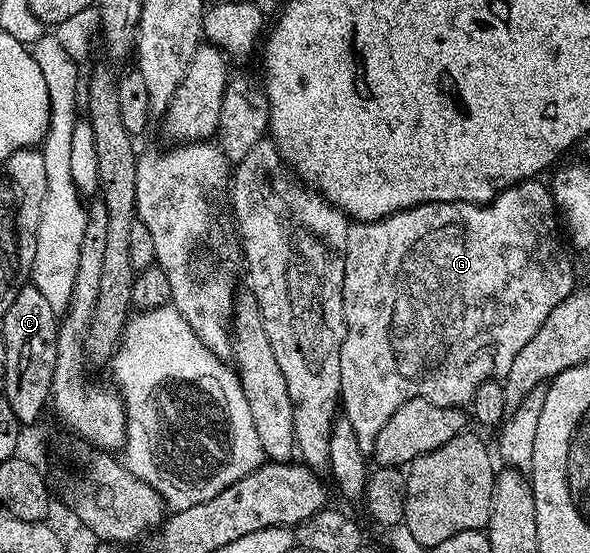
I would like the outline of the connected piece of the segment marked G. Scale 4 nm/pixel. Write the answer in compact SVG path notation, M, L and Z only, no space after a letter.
M420 203L416 207L407 207L404 211L396 211L393 215L386 216L385 219L376 219L372 223L356 221L349 226L348 236L346 237L346 249L344 250L344 280L342 281L342 301L344 302L344 340L342 341L342 353L340 354L340 403L342 404L342 415L350 421L350 425L354 427L354 434L358 439L358 446L362 449L362 453L368 457L371 456L374 449L374 441L378 437L378 433L382 429L382 425L386 425L386 421L390 421L390 417L394 417L396 410L406 401L411 399L425 399L434 405L442 405L443 407L463 408L465 405L471 404L474 397L474 389L478 389L478 385L484 383L485 379L493 374L502 377L510 369L510 361L514 361L516 354L522 349L522 345L526 345L526 341L530 341L530 337L534 337L534 333L538 333L538 329L546 321L546 317L550 317L550 313L555 307L561 303L567 295L572 294L574 290L574 282L572 283L572 259L566 247L556 247L556 259L560 259L560 271L548 271L548 275L524 275L524 267L508 267L508 255L504 255L504 251L492 251L492 247L480 247L480 235L484 235L484 231L480 231L480 227L484 227L484 219L492 219L492 215L480 215L480 223L476 223L476 215L468 215L468 203Z

